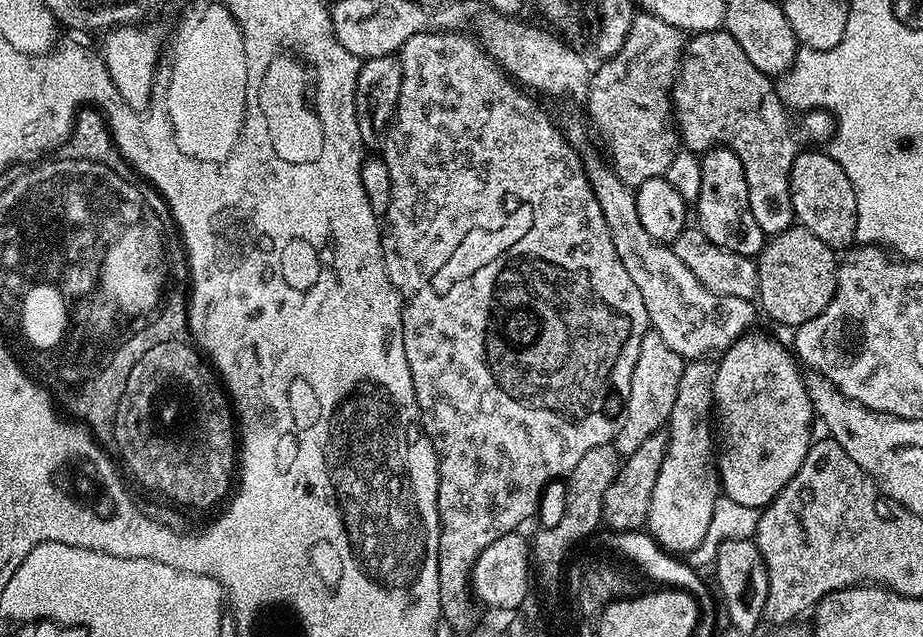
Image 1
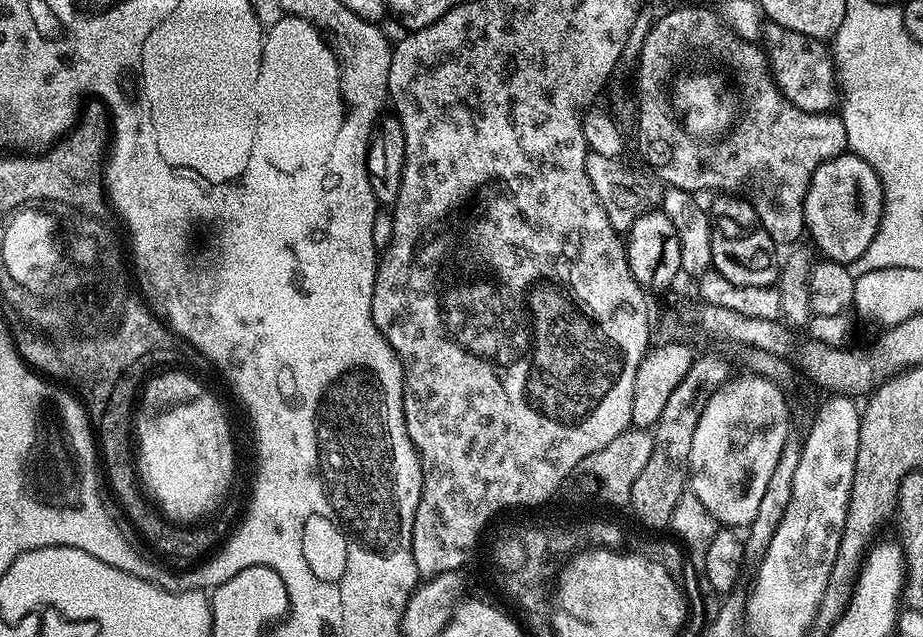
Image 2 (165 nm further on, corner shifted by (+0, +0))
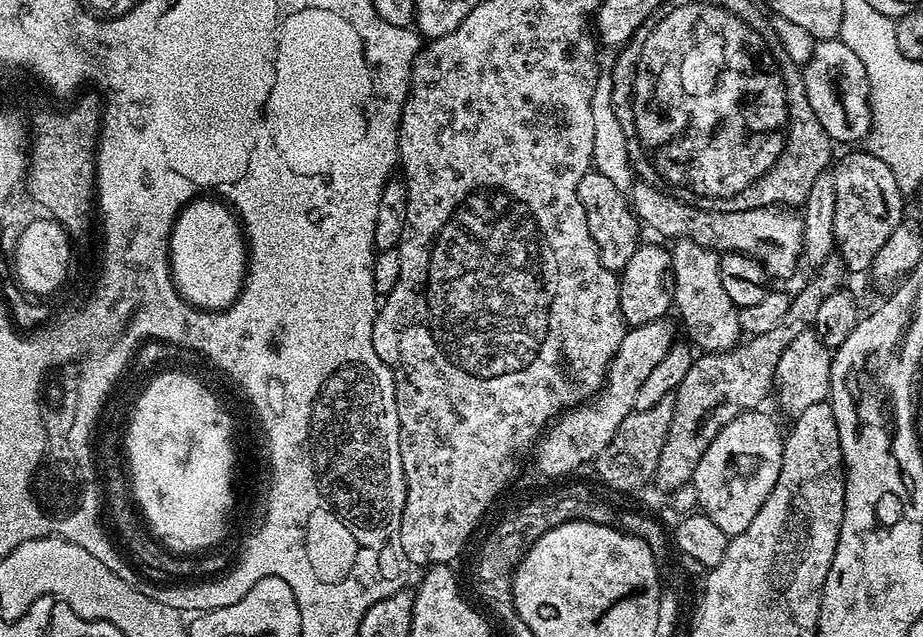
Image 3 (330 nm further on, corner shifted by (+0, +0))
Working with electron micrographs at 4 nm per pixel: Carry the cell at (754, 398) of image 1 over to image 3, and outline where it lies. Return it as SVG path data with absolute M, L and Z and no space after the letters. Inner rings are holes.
M764 410L743 412L736 416L706 446L706 454L702 454L702 462L698 462L698 470L692 475L693 490L696 491L696 502L699 511L710 518L728 535L738 535L750 522L754 522L754 514L762 510L762 502L770 498L770 490L774 490L774 482L778 482L778 474L782 470L782 454L784 453L784 436L782 428L775 424Z

